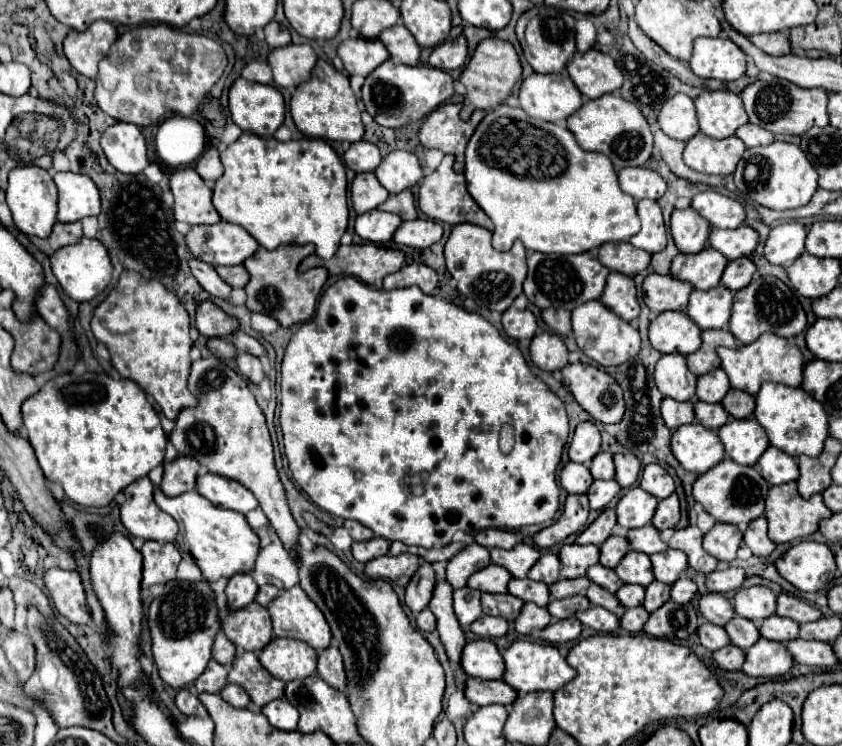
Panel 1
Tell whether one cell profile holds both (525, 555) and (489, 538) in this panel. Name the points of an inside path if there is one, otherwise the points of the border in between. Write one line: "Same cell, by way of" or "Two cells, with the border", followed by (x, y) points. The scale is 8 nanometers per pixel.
Two cells, with the border (489, 549), (501, 548), (504, 550), (509, 550), (510, 548), (516, 546), (516, 544), (522, 543)

